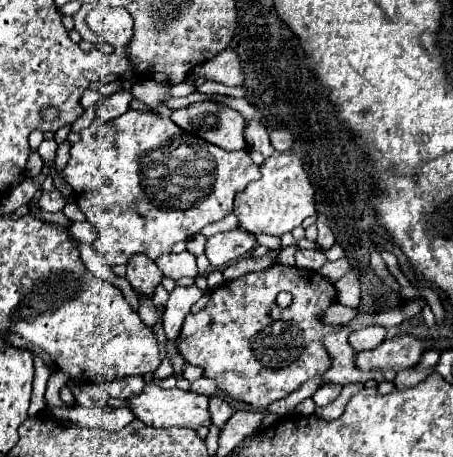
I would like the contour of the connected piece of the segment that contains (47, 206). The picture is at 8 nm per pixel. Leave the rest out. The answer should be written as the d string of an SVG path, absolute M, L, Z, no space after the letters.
M53 191L53 193L43 193L41 195L41 199L39 199L39 207L43 209L43 211L49 211L49 213L59 213L59 211L63 211L63 207L65 207L65 199L63 199L63 195L59 193L59 191Z

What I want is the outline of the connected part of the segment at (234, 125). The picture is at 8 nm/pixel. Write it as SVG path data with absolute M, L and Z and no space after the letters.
M195 103L185 109L173 111L171 119L185 131L215 143L227 151L239 151L247 147L243 115L225 103Z

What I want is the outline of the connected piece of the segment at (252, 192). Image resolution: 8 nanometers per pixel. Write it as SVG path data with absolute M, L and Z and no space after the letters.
M291 149L275 151L261 165L261 179L251 181L251 185L235 195L233 213L237 215L239 225L249 233L267 235L283 235L287 231L293 231L303 223L305 217L315 215L315 191L309 183L301 159L291 153Z

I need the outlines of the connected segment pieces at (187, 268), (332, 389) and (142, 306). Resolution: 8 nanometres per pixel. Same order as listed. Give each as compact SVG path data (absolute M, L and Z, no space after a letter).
M183 251L183 253L167 253L163 257L159 257L155 261L159 265L159 269L163 271L165 277L171 277L171 279L181 279L181 277L197 277L197 261L195 261L195 255L191 255L189 251Z
M325 385L325 387L317 389L317 393L313 395L313 401L317 403L317 407L329 405L329 403L333 403L339 397L341 389L343 389L343 385Z
M139 299L139 317L149 327L153 327L157 323L159 313L157 313L157 309L155 309L155 305L153 305L151 299Z

